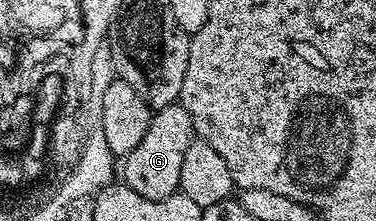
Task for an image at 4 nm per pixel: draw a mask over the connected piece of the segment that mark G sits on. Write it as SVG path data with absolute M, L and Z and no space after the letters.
M179 103L156 110L150 116L147 135L139 142L139 147L123 158L125 177L123 184L143 195L143 199L167 199L178 192L183 175L183 158L187 156L187 147L195 140L191 115Z

